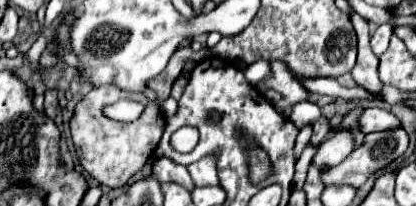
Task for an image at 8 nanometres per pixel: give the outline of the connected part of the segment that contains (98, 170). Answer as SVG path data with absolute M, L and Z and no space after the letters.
M189 45L179 47L169 65L165 67L165 71L161 75L157 75L157 79L153 79L151 89L157 93L157 101L149 103L149 101L141 101L145 105L145 111L141 113L139 119L131 121L131 123L121 123L115 119L109 119L107 115L103 115L103 109L107 105L117 103L119 99L123 99L123 91L117 91L115 87L97 87L91 89L77 105L71 117L71 135L73 135L73 143L77 149L77 157L79 163L83 165L83 169L95 177L99 183L111 187L111 189L121 189L129 183L129 179L145 165L145 159L155 151L163 131L165 131L165 117L161 111L163 101L169 97L171 87L175 83L175 79L181 75L185 61L193 59L193 61L201 61L203 57L207 57L207 51L201 49L199 53L193 53L189 49Z

